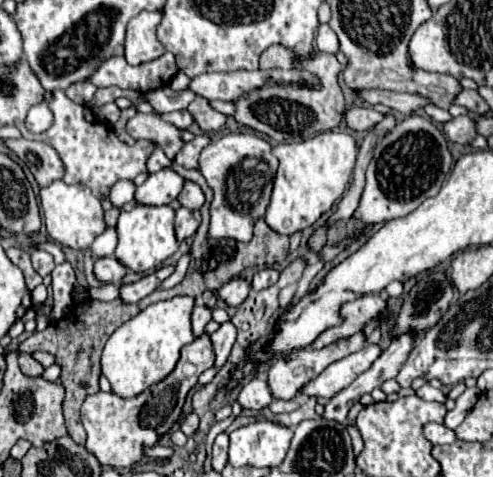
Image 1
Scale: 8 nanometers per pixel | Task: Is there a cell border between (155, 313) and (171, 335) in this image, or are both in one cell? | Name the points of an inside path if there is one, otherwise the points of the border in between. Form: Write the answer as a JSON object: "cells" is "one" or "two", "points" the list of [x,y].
{"cells":"one","points":[[167,322]]}

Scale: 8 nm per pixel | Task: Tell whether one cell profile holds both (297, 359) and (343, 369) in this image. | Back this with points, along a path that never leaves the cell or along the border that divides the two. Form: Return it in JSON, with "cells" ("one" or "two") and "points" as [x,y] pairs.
{"cells":"two","points":[[299,396],[299,391],[306,382],[317,378],[332,362],[337,362],[354,352],[359,352],[367,343]]}

